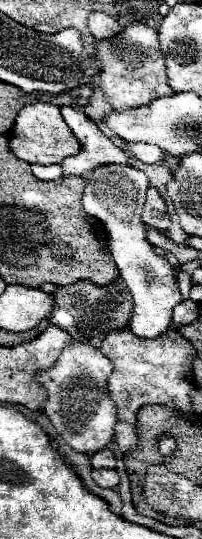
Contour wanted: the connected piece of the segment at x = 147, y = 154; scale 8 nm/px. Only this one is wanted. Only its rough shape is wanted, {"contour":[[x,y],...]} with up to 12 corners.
{"contour":[[125,142],[135,158],[145,164],[163,160],[163,150],[153,144]]}

